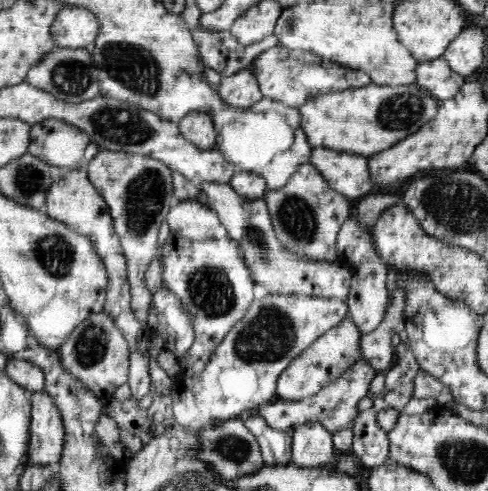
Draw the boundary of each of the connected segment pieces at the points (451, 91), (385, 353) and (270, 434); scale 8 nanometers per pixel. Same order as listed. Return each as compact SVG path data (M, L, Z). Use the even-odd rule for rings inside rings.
M443 57L419 62L415 70L417 86L428 92L439 102L454 98L462 89L467 78L450 68Z
M400 269L396 288L392 292L392 302L385 313L383 322L369 334L362 335L360 339L360 355L377 373L385 372L396 361L395 350L392 347L392 336L400 331L403 324L403 311L409 292L405 289L408 274L423 274L423 278L430 281L426 271L418 269Z
M253 412L243 416L246 428L256 436L265 465L291 464L292 440L289 432L272 429Z

